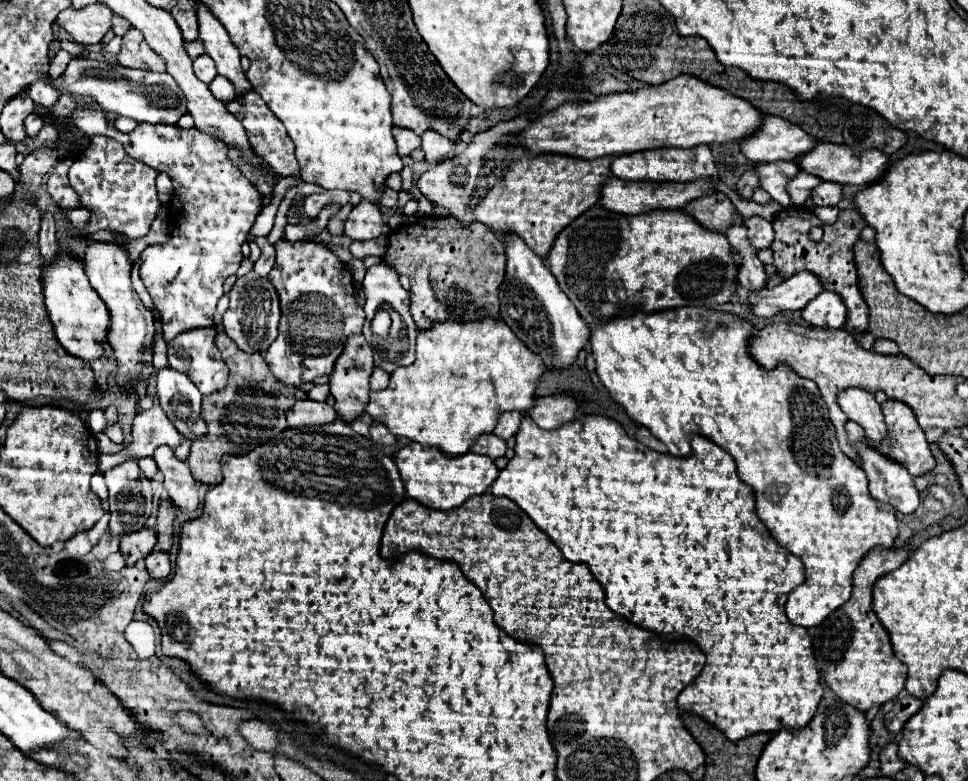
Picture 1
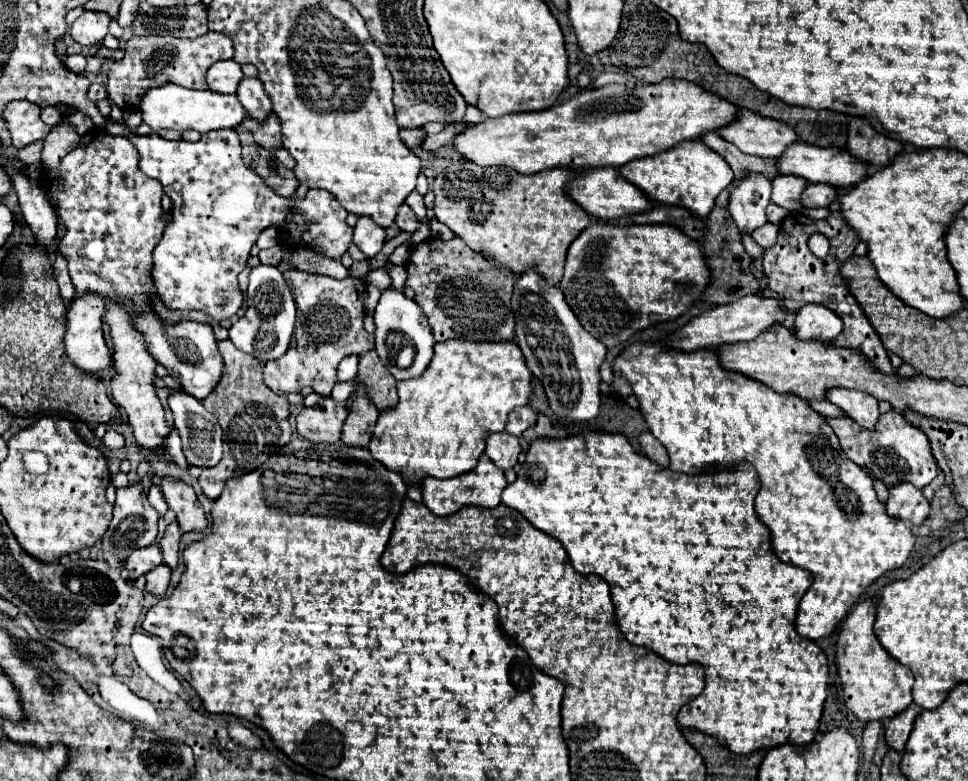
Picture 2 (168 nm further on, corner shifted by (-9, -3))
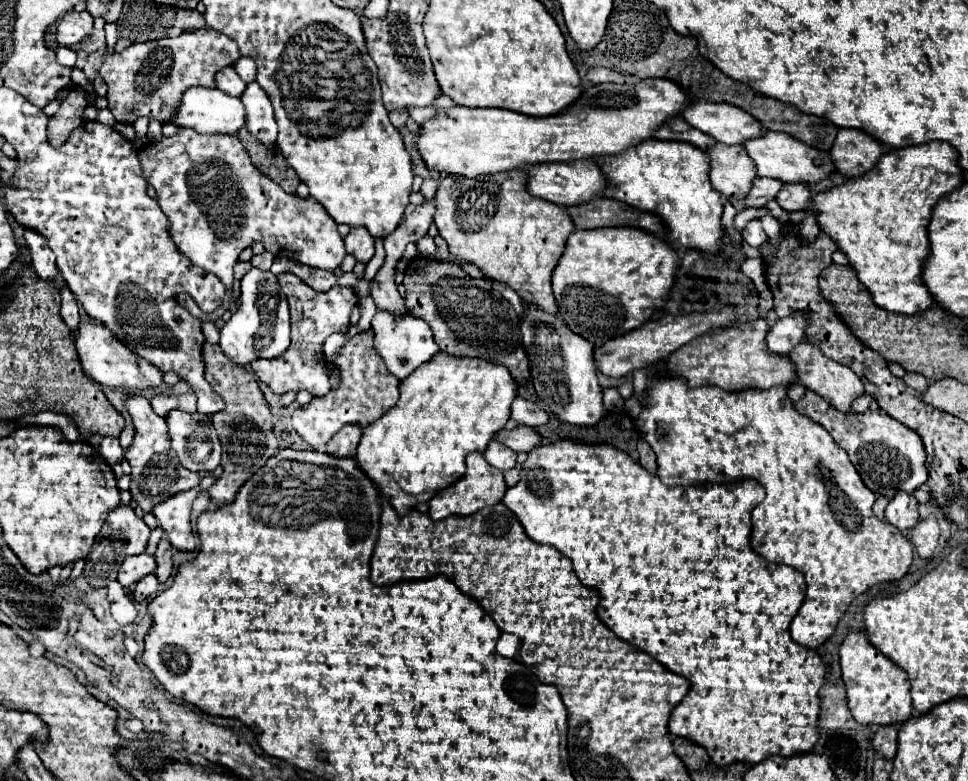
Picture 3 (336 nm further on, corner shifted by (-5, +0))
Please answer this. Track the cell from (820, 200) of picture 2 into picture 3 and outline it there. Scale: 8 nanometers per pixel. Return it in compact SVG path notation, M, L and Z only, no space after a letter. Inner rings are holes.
M783 184L783 192L775 198L785 210L805 210L811 202L811 192L805 184Z

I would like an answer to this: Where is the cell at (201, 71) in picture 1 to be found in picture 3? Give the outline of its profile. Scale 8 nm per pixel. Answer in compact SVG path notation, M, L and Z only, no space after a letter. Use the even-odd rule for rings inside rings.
M225 66L215 74L215 88L223 90L231 96L241 96L245 90L245 82L239 78L239 74L233 70L233 66Z

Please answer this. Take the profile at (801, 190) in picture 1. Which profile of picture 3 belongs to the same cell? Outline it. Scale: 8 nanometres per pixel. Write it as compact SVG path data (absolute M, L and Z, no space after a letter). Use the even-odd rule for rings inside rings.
M757 178L757 180L755 180L755 188L751 190L751 200L747 200L747 204L735 204L735 200L731 200L731 204L733 204L737 210L749 208L749 206L761 208L761 206L765 206L767 202L775 200L775 196L779 194L781 188L783 188L783 182L779 182L779 180L775 180L775 178Z

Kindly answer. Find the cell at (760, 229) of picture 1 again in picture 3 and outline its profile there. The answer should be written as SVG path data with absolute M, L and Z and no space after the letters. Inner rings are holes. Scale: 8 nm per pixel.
M751 220L751 222L745 226L745 230L743 230L743 240L745 240L749 246L755 246L755 248L767 240L767 234L763 232L759 220Z

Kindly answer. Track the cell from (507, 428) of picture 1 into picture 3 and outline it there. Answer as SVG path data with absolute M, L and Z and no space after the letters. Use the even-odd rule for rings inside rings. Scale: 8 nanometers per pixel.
M517 396L511 404L511 420L525 426L543 426L549 420L549 414L535 402Z

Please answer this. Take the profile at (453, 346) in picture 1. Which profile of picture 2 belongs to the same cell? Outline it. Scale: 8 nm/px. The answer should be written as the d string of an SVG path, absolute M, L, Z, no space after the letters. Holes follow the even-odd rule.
M451 339L435 343L435 355L427 371L417 379L397 381L397 389L399 403L393 411L389 409L379 415L367 449L375 461L391 471L399 471L407 485L421 485L425 477L451 479L475 469L485 449L487 435L503 431L507 415L515 407L527 405L531 397L531 371L527 369L517 343L471 343Z

